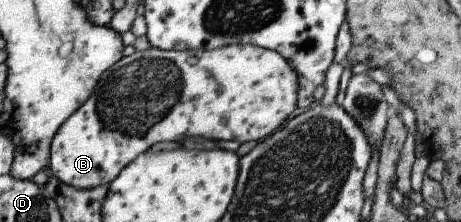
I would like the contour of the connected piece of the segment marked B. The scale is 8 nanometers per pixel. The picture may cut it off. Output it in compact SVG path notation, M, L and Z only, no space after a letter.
M227 45L213 50L161 50L149 48L143 52L135 51L133 54L121 57L112 64L97 80L89 98L65 120L57 129L50 142L48 174L59 182L76 189L92 189L99 185L108 185L137 155L149 151L155 142L175 142L183 138L211 138L211 140L235 140L237 144L245 142L259 142L277 130L291 116L295 110L297 100L297 75L289 63L275 51L264 49L255 45Z

